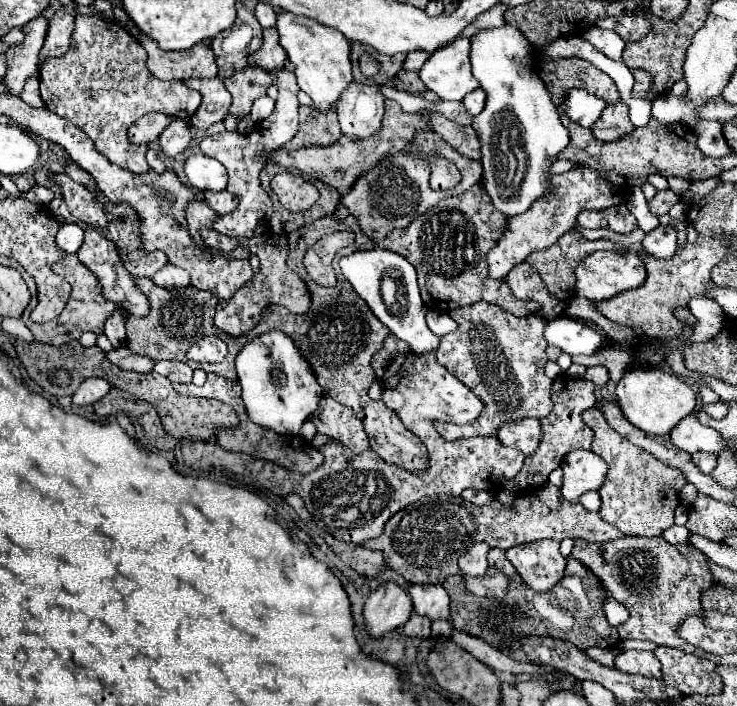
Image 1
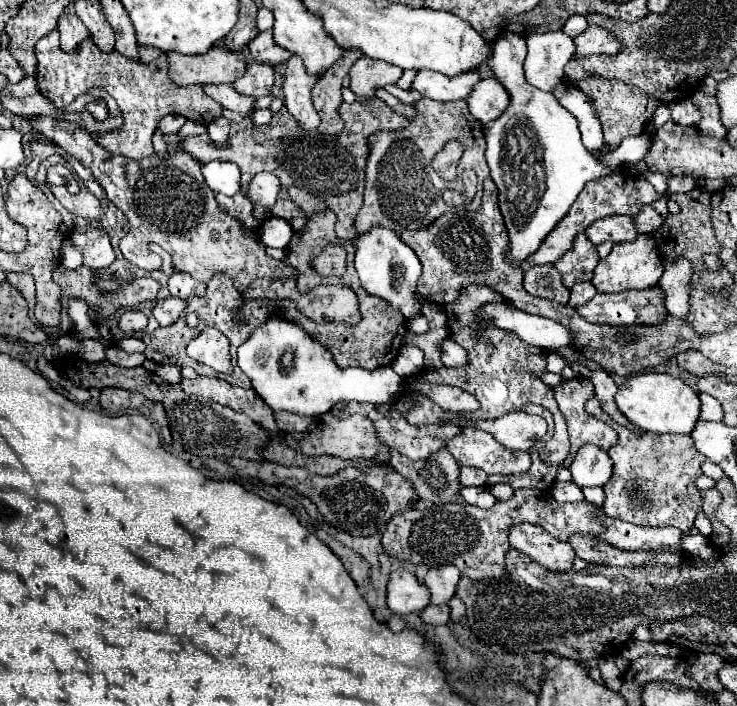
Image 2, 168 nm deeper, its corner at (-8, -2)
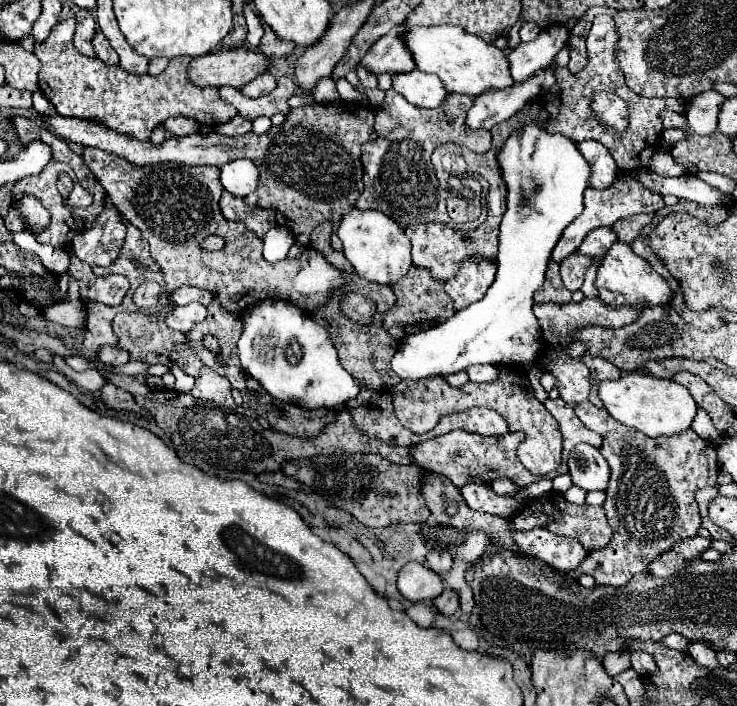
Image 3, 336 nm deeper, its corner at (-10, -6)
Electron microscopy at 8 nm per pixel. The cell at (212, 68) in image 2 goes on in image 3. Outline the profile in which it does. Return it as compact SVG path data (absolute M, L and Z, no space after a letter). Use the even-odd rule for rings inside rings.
M221 48L207 56L199 56L189 66L191 82L199 86L235 86L243 88L257 76L265 74L271 58L249 48Z

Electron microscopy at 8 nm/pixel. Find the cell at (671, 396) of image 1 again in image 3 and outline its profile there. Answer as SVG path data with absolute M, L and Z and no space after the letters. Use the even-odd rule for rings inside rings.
M625 372L617 380L601 380L599 398L615 420L635 430L641 430L645 436L651 438L671 436L691 428L691 422L697 414L697 404L685 386L677 384L675 380L655 378L639 372Z

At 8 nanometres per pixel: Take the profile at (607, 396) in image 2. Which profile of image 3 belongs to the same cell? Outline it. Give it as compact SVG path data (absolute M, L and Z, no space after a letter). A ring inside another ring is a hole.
M583 354L581 356L581 360L589 366L589 370L591 370L591 386L593 386L593 390L591 390L591 394L589 394L589 400L595 404L595 406L601 406L599 404L599 396L597 396L597 384L599 384L599 380L613 380L613 378L619 378L621 376L621 370L617 368L617 366L613 366L611 362L607 362L605 358L595 358L595 356L591 356L591 354Z

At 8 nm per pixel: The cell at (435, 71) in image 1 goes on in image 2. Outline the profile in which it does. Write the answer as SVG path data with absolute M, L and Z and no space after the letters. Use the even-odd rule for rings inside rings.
M479 68L461 72L459 76L445 76L435 70L419 70L419 74L413 80L413 88L431 100L451 102L451 100L467 100L473 86L479 80L481 80Z

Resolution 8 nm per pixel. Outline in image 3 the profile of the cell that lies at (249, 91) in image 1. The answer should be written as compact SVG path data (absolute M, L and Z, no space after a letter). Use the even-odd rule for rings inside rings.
M267 72L267 74L255 78L253 82L249 82L247 86L243 86L241 92L243 92L245 96L249 96L249 98L259 98L259 96L267 96L267 94L271 94L271 92L275 90L275 86L277 86L275 76Z

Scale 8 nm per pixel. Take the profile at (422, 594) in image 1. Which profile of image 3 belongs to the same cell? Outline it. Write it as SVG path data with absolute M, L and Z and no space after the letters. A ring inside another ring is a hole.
M443 548L443 550L431 550L431 552L427 554L427 562L425 562L425 564L427 564L431 570L435 570L435 572L445 574L445 572L451 568L453 560L451 560L449 550Z

